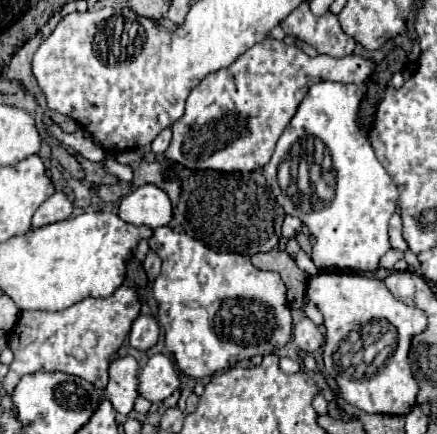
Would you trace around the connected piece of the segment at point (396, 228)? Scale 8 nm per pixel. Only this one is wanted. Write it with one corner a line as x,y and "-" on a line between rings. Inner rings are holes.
398,211
390,219
390,245
392,245
392,249
398,249
402,253
408,249
406,241
402,239
402,223
400,223
400,213

